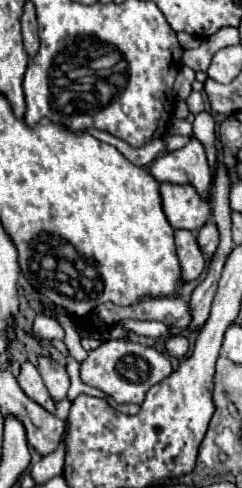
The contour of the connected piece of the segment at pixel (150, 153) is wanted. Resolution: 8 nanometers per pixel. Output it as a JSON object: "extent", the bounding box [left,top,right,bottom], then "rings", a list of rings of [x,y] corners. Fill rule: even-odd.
{"extent":[74,128,166,166],"rings":[[[86,128],[85,130],[74,131],[74,133],[77,134],[85,132],[92,134],[94,138],[102,140],[102,142],[108,142],[108,144],[116,146],[116,148],[118,148],[132,164],[136,164],[136,166],[148,166],[160,152],[164,152],[164,146],[166,146],[162,138],[156,138],[156,140],[150,140],[148,144],[144,144],[142,148],[132,148],[132,146],[128,146],[124,140],[120,140],[120,138],[116,138],[116,136],[108,134],[108,132],[96,130],[96,128]]]}

